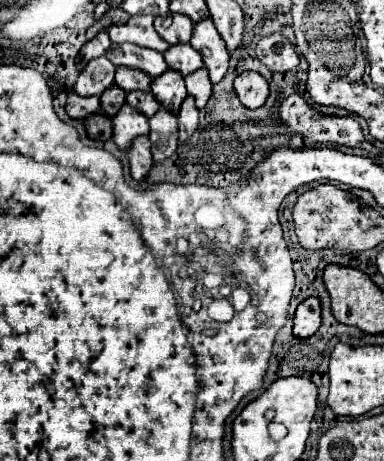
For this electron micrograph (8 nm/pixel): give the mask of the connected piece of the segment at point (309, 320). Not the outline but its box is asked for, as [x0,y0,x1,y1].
[294,297,322,339]

